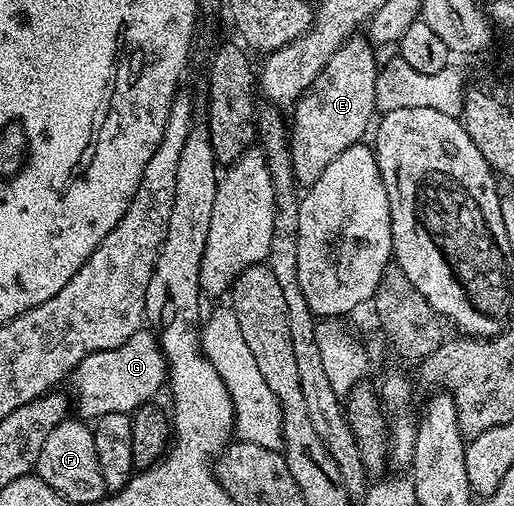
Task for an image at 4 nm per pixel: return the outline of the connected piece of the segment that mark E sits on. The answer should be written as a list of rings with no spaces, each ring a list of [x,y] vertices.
[[[354,35],[346,39],[339,51],[327,59],[327,67],[319,71],[315,83],[311,83],[307,92],[292,106],[289,154],[298,186],[313,185],[338,155],[343,155],[347,147],[358,144],[368,129],[370,132],[373,113],[377,109],[379,72],[379,60],[372,48],[374,46],[364,36]]]

